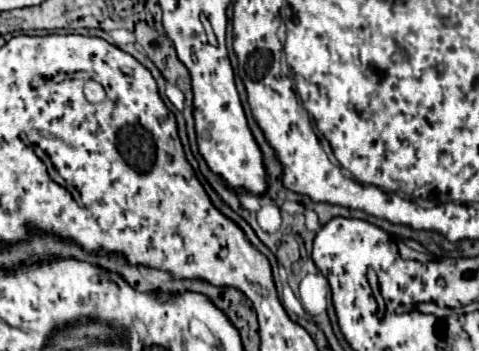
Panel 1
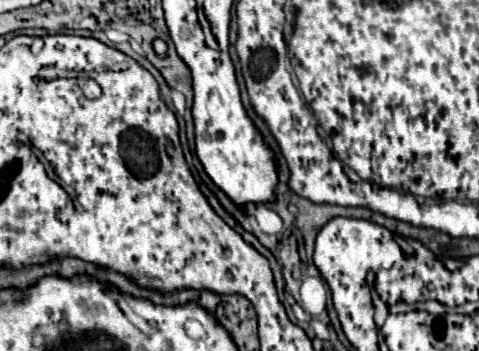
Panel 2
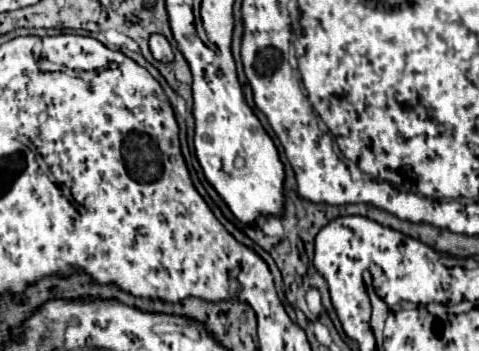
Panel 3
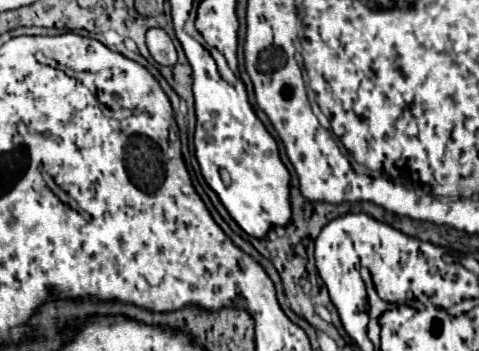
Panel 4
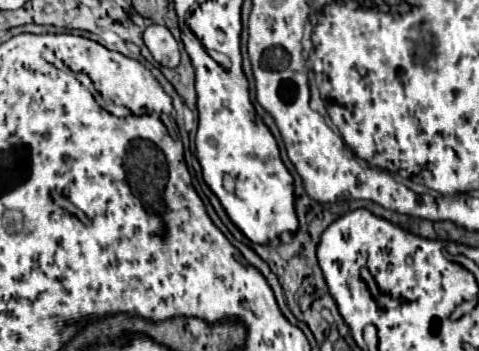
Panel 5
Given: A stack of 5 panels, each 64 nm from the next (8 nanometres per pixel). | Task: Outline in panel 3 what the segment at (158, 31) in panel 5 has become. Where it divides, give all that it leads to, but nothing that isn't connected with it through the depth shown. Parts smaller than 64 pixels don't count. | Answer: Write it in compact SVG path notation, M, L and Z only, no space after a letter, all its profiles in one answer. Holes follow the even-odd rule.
M154 34L154 36L150 38L150 50L152 50L154 58L160 60L160 62L172 62L172 60L174 60L172 48L170 48L168 40L166 40L162 34Z

